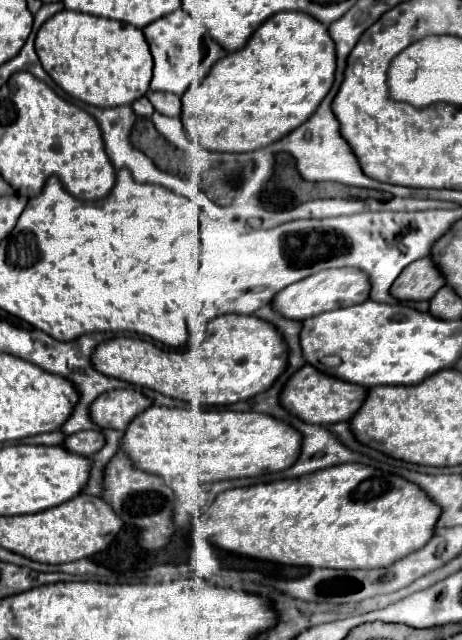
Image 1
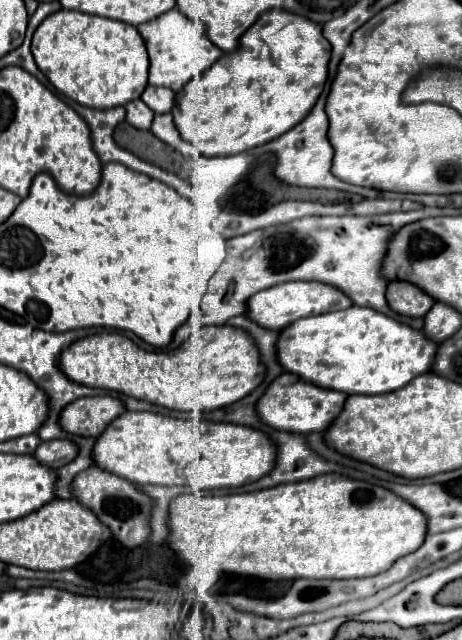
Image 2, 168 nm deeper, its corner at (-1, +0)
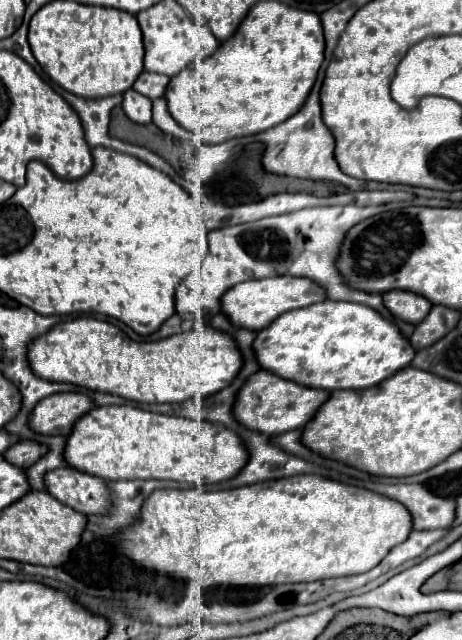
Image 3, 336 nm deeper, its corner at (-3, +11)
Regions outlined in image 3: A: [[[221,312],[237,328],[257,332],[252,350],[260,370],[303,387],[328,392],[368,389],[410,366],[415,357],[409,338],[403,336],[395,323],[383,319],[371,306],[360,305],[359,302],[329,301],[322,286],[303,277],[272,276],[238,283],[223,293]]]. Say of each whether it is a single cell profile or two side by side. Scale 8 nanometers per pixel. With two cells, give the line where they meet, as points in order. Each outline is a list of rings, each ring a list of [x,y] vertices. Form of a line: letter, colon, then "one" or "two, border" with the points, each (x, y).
A: two, border (326, 300), (288, 310), (256, 331)

